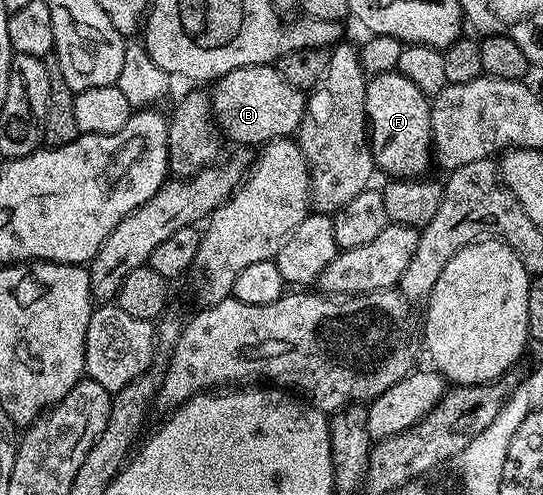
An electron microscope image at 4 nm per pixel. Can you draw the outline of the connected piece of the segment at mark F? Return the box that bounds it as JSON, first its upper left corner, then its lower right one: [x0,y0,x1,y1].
[366,72,432,180]

